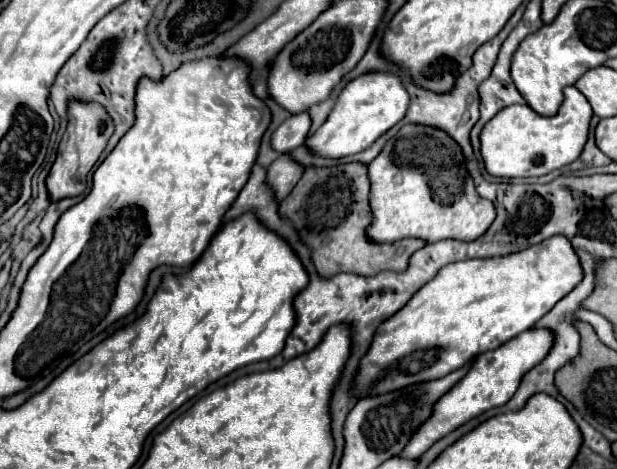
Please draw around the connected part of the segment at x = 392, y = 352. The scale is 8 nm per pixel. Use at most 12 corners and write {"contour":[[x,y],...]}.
{"contour":[[565,236],[447,264],[377,328],[355,394],[447,376],[583,280]]}

